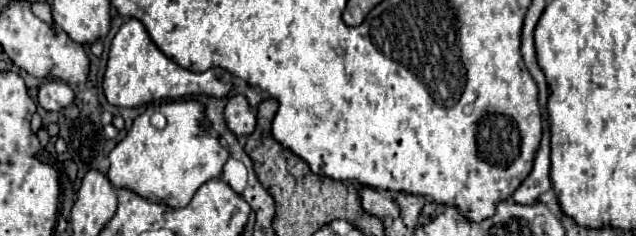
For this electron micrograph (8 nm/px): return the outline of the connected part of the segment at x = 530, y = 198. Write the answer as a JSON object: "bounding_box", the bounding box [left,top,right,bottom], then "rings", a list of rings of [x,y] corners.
{"bounding_box":[513,127,551,205],"rings":[[[545,127],[543,129],[543,137],[541,137],[539,151],[535,153],[533,169],[527,175],[527,179],[519,185],[519,189],[513,193],[513,199],[517,203],[523,203],[523,205],[535,203],[537,197],[551,187],[551,177],[549,177],[549,169],[551,169],[551,161],[549,161],[549,155],[551,155],[549,137],[551,137],[549,127]]]}

